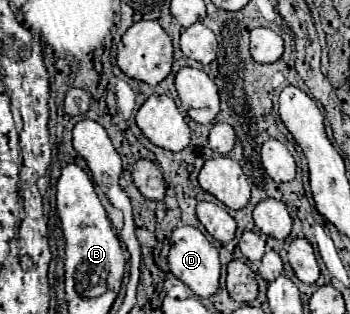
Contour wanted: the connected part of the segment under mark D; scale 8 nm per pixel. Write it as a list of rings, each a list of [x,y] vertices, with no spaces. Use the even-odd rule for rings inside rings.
[[[182,225],[172,231],[170,237],[170,253],[168,253],[168,267],[170,271],[186,283],[194,295],[198,297],[212,297],[218,291],[218,277],[220,277],[220,259],[216,247],[200,233],[200,229]]]

